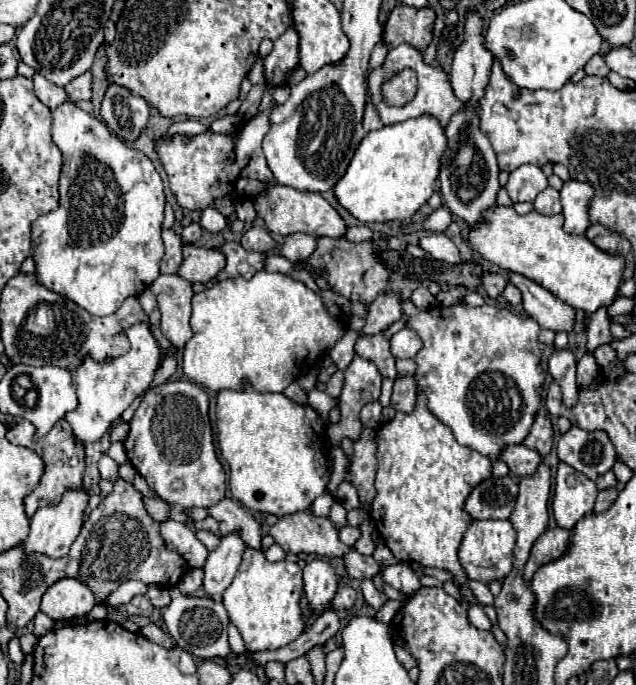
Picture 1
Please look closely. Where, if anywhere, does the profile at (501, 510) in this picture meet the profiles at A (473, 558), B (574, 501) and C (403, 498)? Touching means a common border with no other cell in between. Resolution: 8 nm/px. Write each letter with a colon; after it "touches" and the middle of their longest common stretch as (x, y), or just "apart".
A: touches (491, 519)
B: apart
C: touches (470, 493)

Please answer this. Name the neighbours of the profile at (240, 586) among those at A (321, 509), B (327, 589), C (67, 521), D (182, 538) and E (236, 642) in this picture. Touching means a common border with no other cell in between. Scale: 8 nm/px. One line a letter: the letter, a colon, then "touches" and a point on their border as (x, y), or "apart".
A: apart
B: touches (303, 583)
C: apart
D: apart
E: touches (240, 634)

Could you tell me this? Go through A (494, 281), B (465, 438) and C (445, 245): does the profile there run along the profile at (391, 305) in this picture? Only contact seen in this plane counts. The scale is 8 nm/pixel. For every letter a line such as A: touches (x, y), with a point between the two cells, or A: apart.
A: apart
B: touches (402, 306)
C: apart

